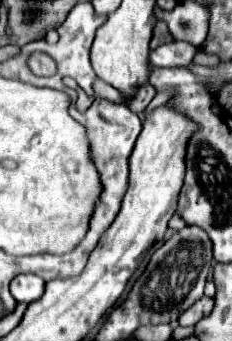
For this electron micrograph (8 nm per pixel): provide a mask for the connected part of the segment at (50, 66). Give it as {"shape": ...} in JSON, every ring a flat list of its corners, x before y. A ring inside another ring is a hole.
{"shape":[[34,52,30,56,30,62,28,62,30,70,36,74,36,76,52,76,56,72,56,64,54,60,48,56,48,54,42,54,42,52]]}

